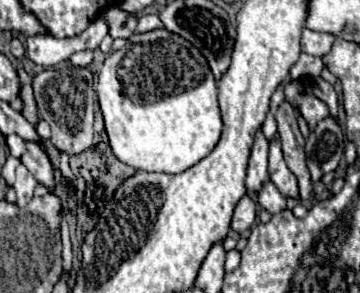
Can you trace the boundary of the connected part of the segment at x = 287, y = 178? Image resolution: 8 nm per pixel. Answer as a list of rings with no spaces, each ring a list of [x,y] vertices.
[[[278,139],[270,143],[270,163],[268,163],[268,173],[270,173],[270,181],[278,187],[278,191],[284,197],[294,197],[298,199],[298,179],[294,177],[294,173],[290,173],[284,157],[282,157],[282,149]]]

